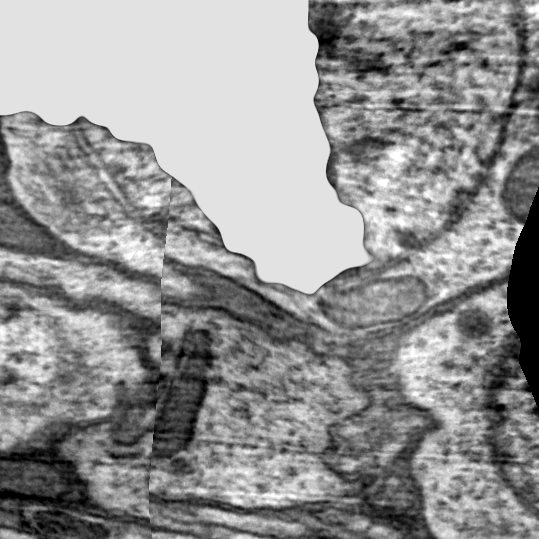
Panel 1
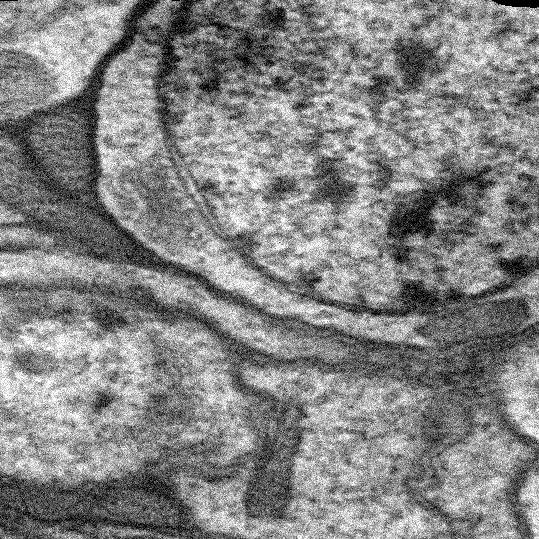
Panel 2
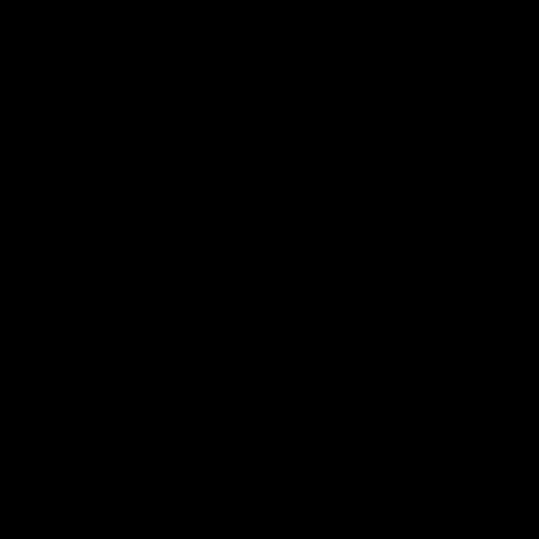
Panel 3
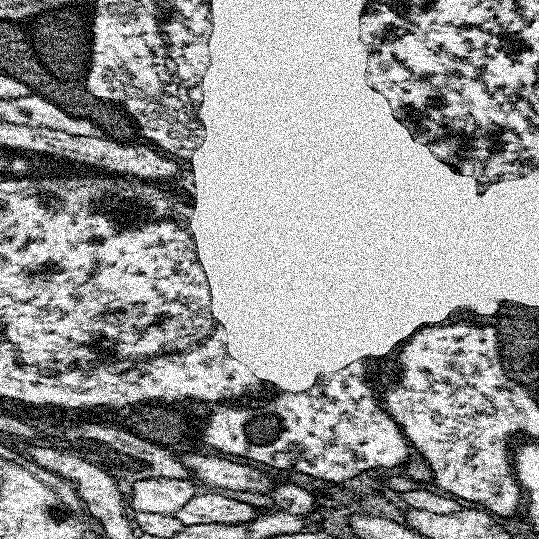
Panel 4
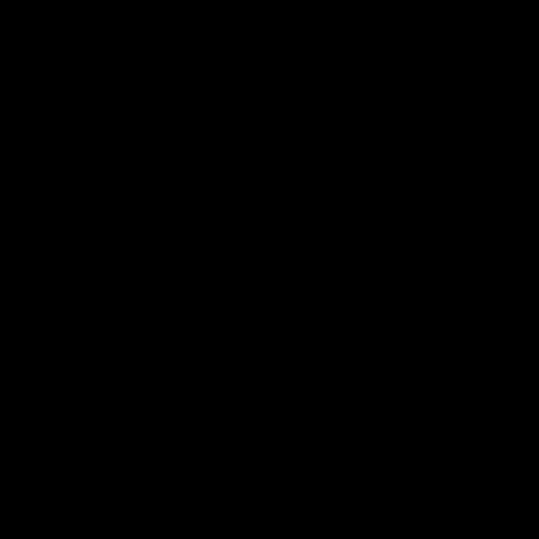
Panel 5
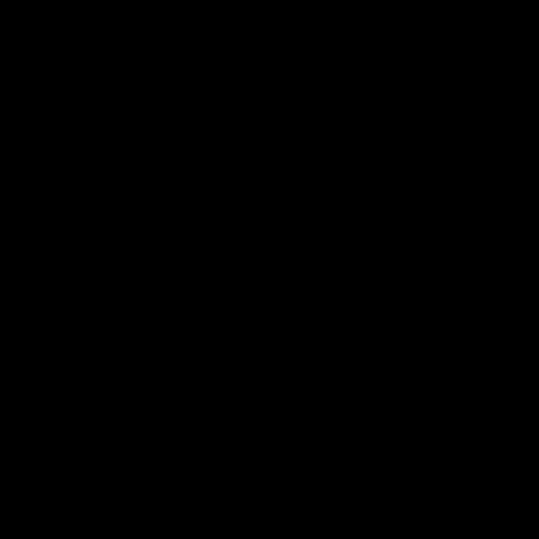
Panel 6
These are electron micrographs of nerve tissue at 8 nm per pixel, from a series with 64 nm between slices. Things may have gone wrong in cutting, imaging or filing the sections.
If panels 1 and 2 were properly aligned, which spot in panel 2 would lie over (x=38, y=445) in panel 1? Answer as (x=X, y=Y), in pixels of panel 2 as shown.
(x=133, y=470)

